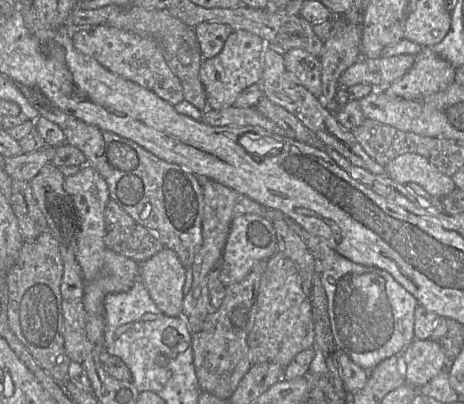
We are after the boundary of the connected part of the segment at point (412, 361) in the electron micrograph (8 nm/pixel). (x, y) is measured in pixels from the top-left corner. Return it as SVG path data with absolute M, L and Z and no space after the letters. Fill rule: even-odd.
M415 339L402 353L406 383L421 388L440 372L447 370L447 360L440 342Z

